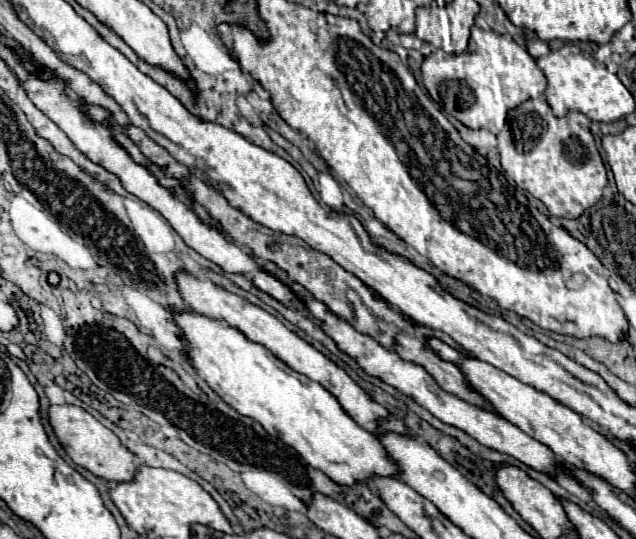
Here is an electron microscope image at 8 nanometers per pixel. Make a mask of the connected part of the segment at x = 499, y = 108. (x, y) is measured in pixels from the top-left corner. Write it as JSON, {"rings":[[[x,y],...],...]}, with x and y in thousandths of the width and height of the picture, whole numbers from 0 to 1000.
{"rings":[[[745,48],[742,52],[742,67],[739,67],[739,82],[736,82],[736,89],[733,89],[733,96],[726,96],[726,100],[701,100],[698,93],[682,93],[676,104],[670,104],[667,108],[667,119],[664,119],[664,148],[667,148],[667,156],[670,156],[670,163],[676,167],[676,174],[679,178],[686,178],[686,186],[689,186],[689,193],[695,189],[695,200],[698,200],[698,208],[704,208],[708,215],[714,215],[717,223],[723,223],[730,234],[736,234],[737,239],[744,241],[767,241],[772,249],[777,249],[781,256],[781,271],[778,263],[778,271],[770,265],[759,265],[759,282],[763,282],[763,293],[772,286],[785,286],[786,301],[789,289],[786,289],[786,282],[783,282],[783,249],[786,249],[786,241],[792,241],[796,237],[796,230],[799,230],[797,213],[799,204],[805,204],[805,200],[811,200],[814,193],[821,193],[824,186],[830,186],[830,182],[846,182],[846,178],[852,178],[855,174],[855,167],[858,167],[858,141],[855,141],[855,134],[843,122],[843,111],[827,96],[827,89],[824,85],[814,85],[808,74],[805,74],[805,67],[802,63],[780,63],[780,59],[774,59],[774,56],[758,56],[758,52],[752,52],[752,48]]]}

